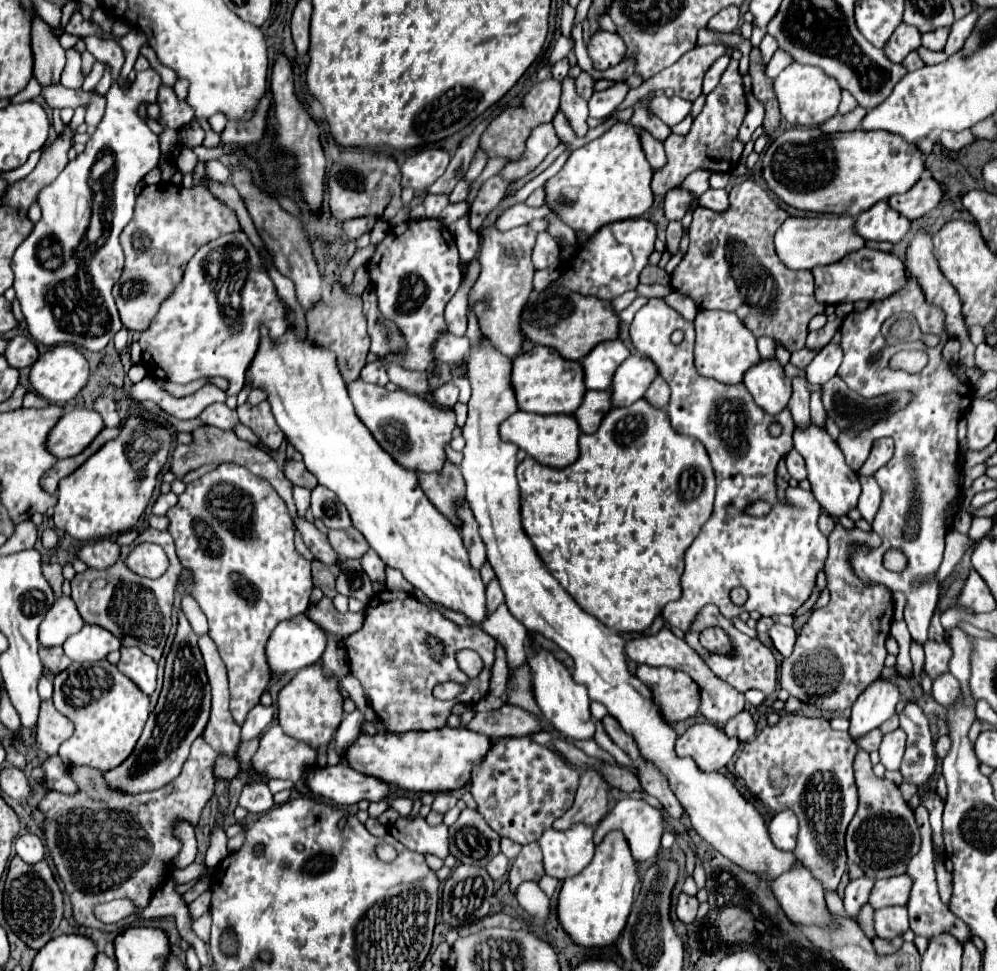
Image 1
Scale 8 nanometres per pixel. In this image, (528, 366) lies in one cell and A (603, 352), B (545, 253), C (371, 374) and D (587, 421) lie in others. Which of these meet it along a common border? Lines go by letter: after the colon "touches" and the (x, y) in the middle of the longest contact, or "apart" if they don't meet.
A: touches (582, 375)
B: apart
C: apart
D: touches (580, 402)

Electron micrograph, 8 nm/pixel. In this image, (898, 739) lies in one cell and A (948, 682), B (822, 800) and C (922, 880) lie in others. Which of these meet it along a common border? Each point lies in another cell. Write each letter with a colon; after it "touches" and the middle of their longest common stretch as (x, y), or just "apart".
A: apart
B: apart
C: apart

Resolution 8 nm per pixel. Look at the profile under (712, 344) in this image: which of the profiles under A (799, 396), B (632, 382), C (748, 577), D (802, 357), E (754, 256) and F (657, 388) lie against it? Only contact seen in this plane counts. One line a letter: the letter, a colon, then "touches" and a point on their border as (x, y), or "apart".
A: apart
B: apart
C: touches (699, 371)
D: apart
E: touches (736, 315)
F: apart

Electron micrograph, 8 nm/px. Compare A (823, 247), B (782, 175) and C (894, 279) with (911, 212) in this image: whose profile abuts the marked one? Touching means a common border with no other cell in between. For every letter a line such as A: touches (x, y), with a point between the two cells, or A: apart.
A: apart
B: touches (907, 189)
C: apart

